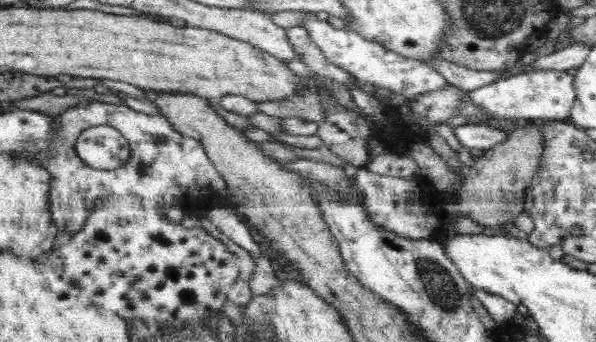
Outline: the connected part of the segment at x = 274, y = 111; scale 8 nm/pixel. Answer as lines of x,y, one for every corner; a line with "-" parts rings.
314,92
310,95
294,95
293,98
284,98
276,102
255,102
260,112
270,117
300,117
308,121
315,121
317,124
323,122
323,101
322,95

